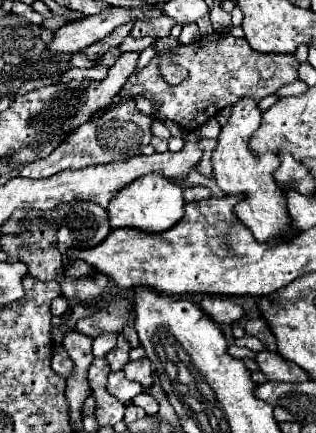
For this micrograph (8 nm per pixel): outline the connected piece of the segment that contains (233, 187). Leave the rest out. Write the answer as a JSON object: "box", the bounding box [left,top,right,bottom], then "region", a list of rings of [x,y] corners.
{"box":[211,97,299,243],"region":[[[243,97],[243,101],[237,101],[233,105],[233,111],[227,119],[227,123],[221,127],[221,133],[217,137],[217,147],[211,155],[213,171],[217,185],[225,195],[245,195],[235,205],[235,215],[239,221],[253,233],[255,241],[267,243],[273,239],[289,239],[295,237],[299,231],[293,227],[293,221],[287,213],[287,201],[285,191],[275,181],[275,169],[281,165],[279,155],[267,153],[267,165],[259,163],[259,157],[253,155],[247,149],[247,139],[259,129],[263,111],[257,107],[257,101],[251,101],[249,97]]]}

